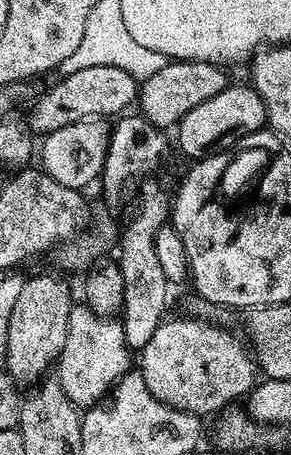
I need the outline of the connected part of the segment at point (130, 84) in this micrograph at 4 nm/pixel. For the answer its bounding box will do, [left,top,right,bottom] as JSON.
[26,65,137,136]

